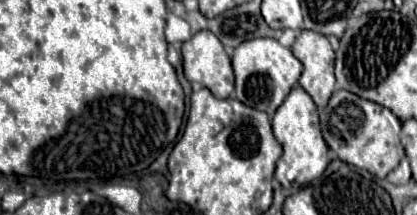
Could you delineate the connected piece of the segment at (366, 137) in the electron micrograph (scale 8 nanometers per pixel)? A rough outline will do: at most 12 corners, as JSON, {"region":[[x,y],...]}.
{"region":[[337,89],[321,131],[379,179],[401,161],[385,107]]}

